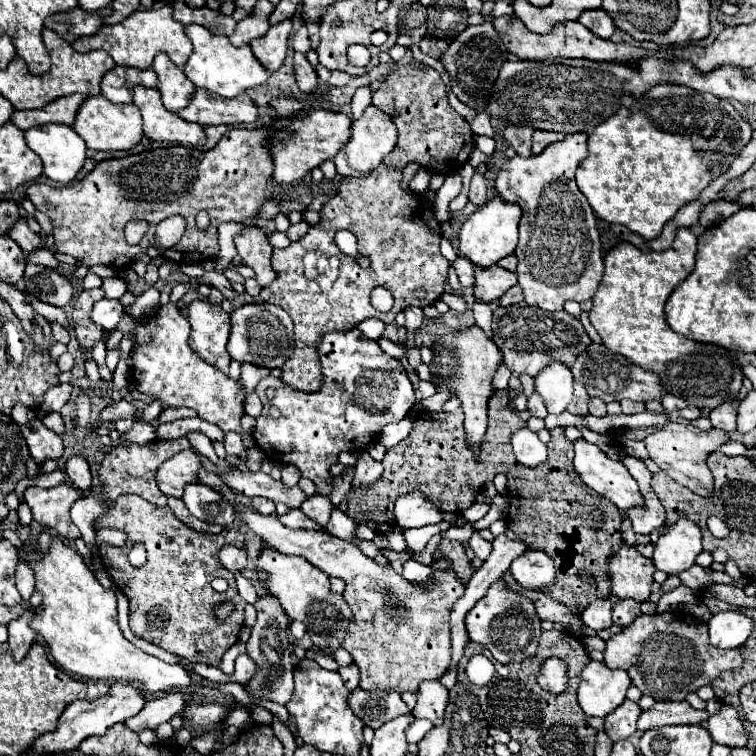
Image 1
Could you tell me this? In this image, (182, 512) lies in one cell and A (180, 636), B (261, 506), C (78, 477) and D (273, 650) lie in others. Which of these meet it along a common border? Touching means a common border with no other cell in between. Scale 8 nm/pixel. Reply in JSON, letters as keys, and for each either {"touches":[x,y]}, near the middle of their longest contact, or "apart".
{"A":{"touches":[188,525]},"B":"apart","C":"apart","D":"apart"}

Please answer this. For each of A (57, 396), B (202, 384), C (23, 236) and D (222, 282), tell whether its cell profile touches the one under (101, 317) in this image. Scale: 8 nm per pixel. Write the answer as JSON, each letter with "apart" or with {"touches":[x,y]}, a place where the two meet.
{"A":"apart","B":{"touches":[120,321]},"C":"apart","D":"apart"}

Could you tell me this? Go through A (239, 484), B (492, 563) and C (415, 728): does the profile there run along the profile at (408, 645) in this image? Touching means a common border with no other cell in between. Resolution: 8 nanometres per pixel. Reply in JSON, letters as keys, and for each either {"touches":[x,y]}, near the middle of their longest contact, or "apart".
{"A":{"touches":[226,483]},"B":{"touches":[450,625]},"C":"apart"}

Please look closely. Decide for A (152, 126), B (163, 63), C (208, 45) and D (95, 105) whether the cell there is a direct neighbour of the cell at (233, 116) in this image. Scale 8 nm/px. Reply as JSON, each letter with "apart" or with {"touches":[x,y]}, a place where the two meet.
{"A":{"touches":[189,121]},"B":{"touches":[189,101]},"C":{"touches":[218,93]},"D":"apart"}

